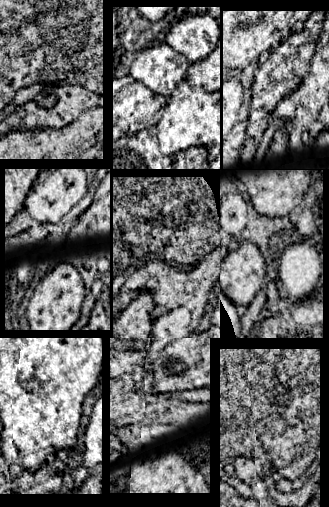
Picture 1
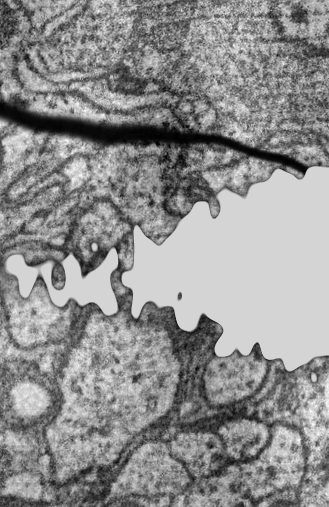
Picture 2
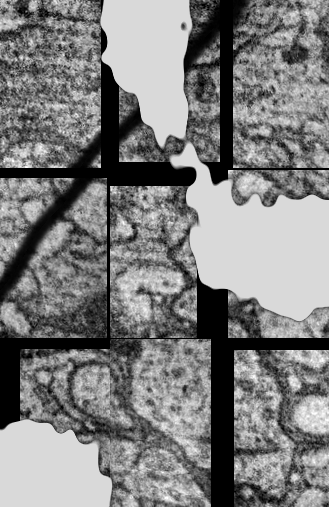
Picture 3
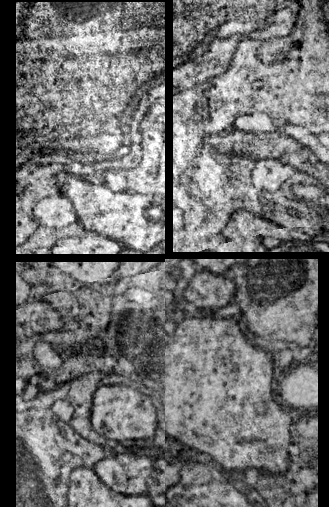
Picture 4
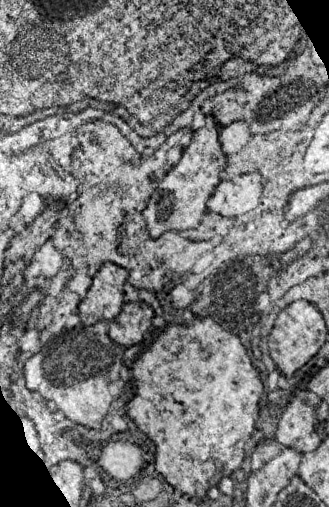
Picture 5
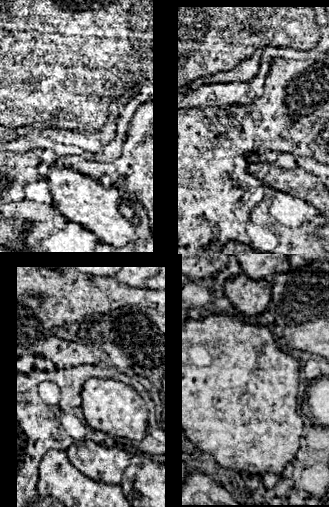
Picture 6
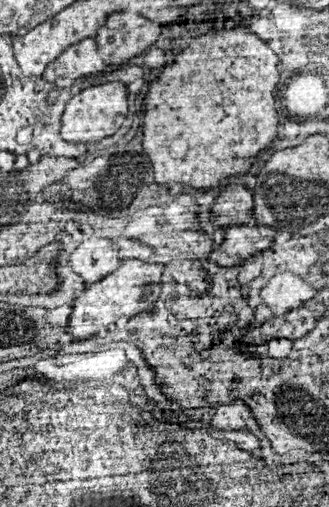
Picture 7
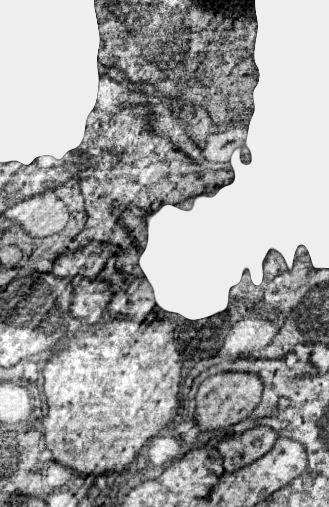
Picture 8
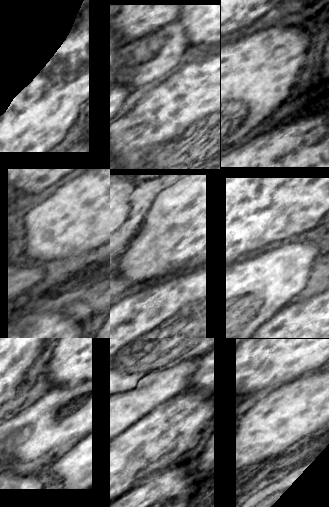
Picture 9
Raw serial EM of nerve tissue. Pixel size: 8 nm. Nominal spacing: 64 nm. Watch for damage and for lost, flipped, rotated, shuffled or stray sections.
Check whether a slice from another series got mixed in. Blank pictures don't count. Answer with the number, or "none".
9

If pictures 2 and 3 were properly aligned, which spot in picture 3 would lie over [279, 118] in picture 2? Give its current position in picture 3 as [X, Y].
[51, 112]

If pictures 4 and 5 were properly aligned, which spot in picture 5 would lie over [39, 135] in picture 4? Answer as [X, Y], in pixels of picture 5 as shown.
[198, 65]

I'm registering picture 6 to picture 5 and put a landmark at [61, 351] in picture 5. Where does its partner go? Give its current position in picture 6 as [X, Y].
[320, 279]

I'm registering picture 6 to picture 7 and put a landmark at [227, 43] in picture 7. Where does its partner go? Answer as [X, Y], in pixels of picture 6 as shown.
[252, 458]

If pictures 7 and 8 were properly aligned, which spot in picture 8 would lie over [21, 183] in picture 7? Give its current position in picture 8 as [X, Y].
[305, 330]

